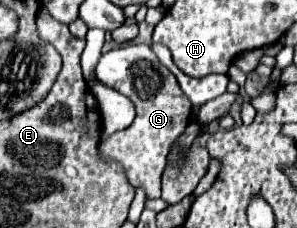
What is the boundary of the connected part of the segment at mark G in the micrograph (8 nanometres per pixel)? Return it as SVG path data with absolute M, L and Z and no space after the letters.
M124 45L104 53L96 65L96 73L102 77L102 81L106 81L106 85L118 89L136 105L134 123L100 143L98 149L102 157L118 161L124 167L128 183L132 187L142 187L146 197L160 197L160 179L166 167L166 155L174 139L188 125L192 113L188 97L182 93L176 77L164 65L160 65L158 59L154 59L148 45Z

